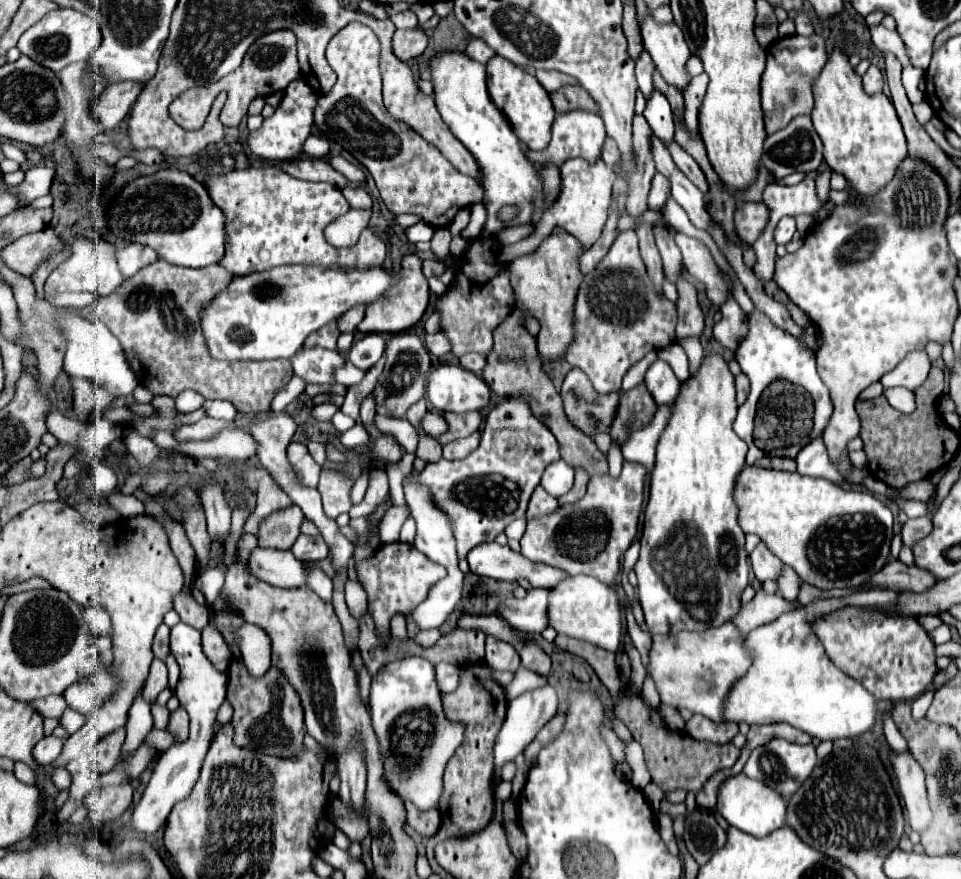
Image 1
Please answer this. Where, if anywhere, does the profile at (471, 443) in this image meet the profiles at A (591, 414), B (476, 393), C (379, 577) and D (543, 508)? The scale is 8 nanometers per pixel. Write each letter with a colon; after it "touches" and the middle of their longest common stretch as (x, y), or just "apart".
A: apart
B: apart
C: apart
D: apart

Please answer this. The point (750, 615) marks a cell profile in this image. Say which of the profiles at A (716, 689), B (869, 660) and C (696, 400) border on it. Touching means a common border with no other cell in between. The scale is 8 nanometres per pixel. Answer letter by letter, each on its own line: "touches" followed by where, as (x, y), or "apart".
A: touches (738, 629)
B: apart
C: touches (736, 613)

